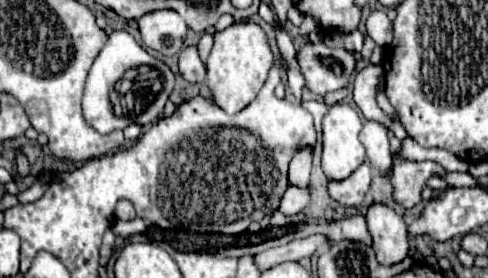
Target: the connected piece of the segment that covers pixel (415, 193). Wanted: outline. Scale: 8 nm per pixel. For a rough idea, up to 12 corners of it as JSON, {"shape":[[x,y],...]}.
{"shape":[[386,127],[396,157],[392,199],[404,209],[422,201],[426,179],[446,169],[398,157],[400,139]]}

